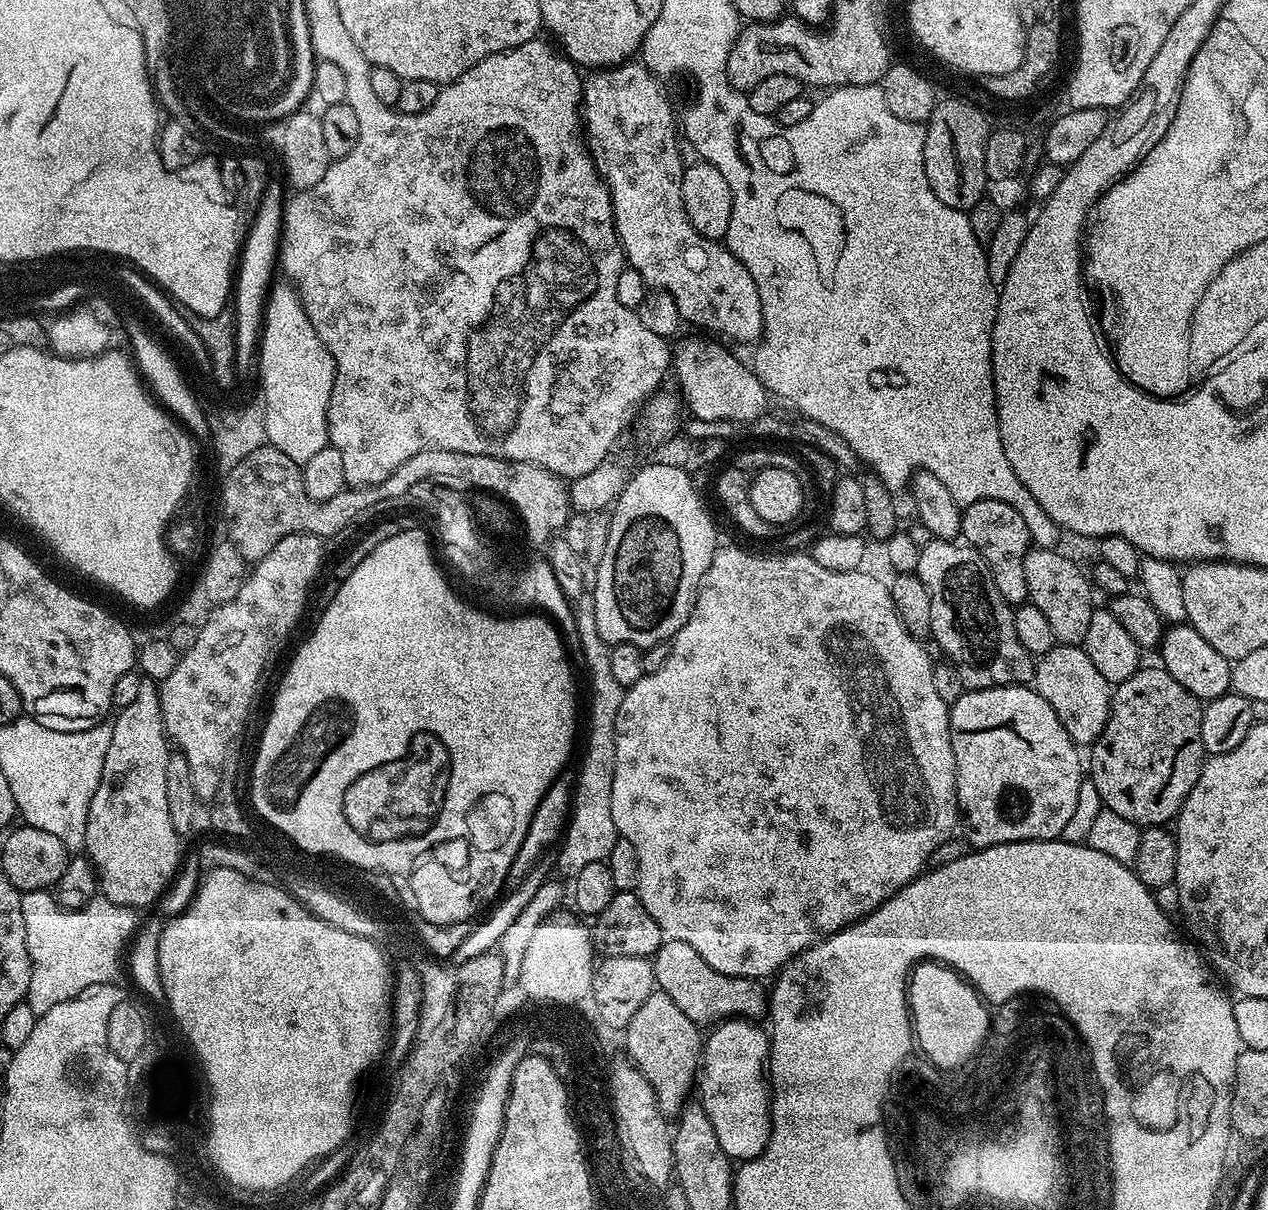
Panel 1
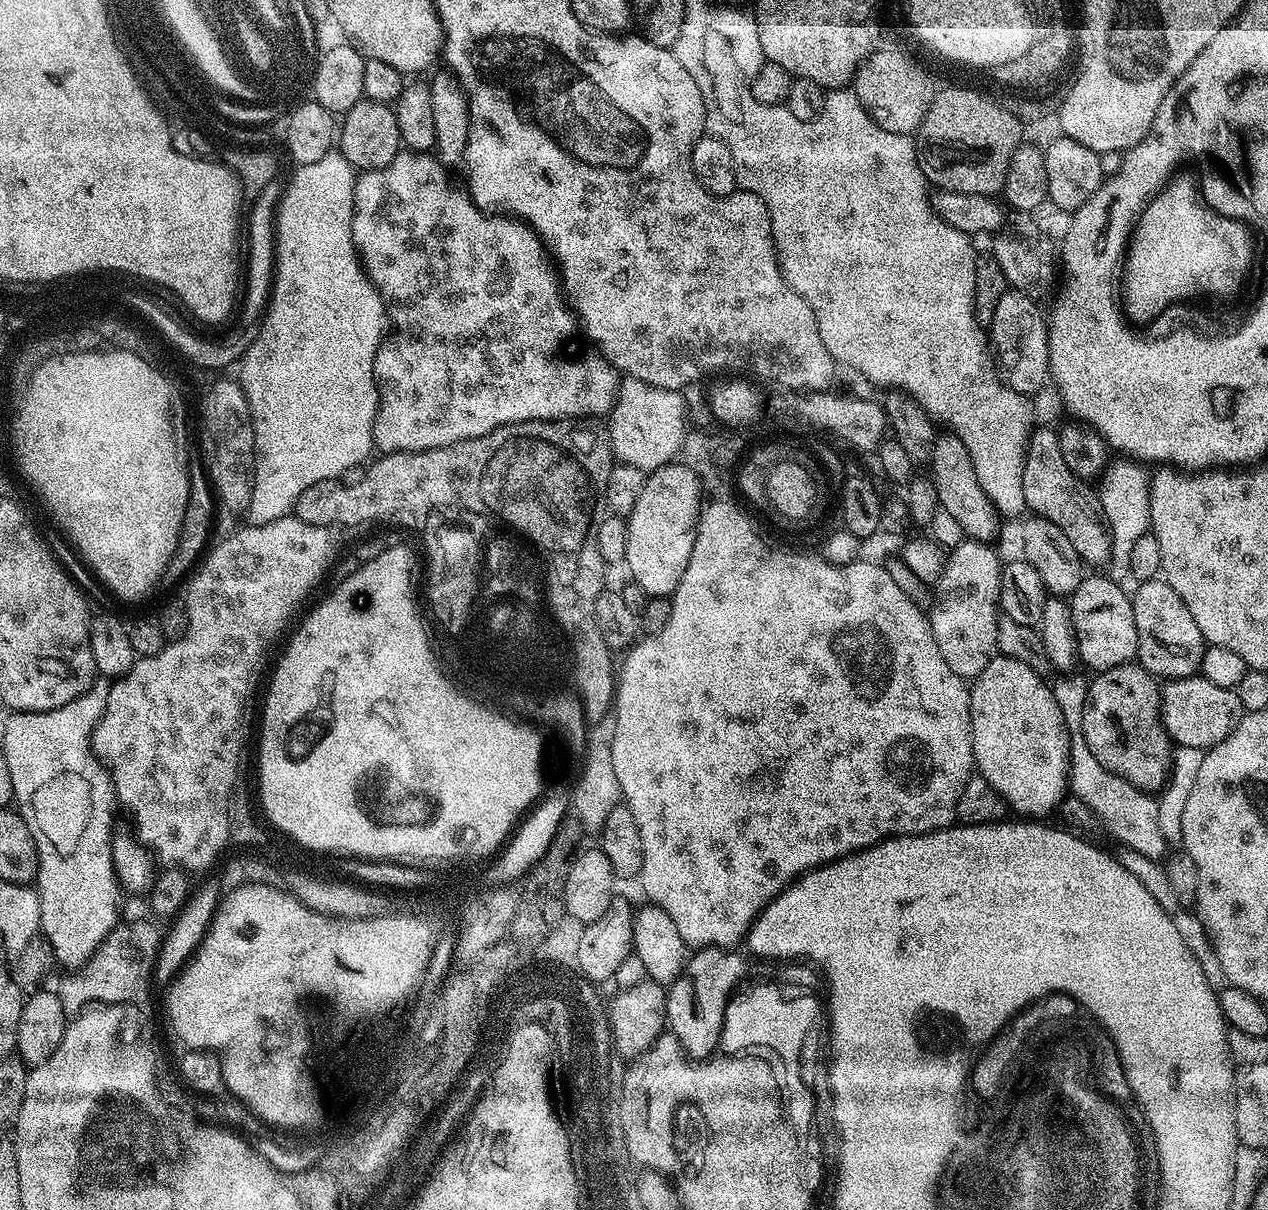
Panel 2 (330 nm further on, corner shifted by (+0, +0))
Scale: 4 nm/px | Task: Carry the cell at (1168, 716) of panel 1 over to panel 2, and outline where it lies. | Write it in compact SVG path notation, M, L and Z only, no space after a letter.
M1136 662L1096 672L1093 677L1088 685L1088 697L1084 700L1084 712L1080 715L1079 735L1084 737L1086 746L1090 746L1090 754L1094 754L1094 758L1098 758L1106 770L1126 778L1134 787L1142 788L1149 794L1159 793L1168 782L1174 745L1160 720L1161 685L1157 677L1151 676Z

